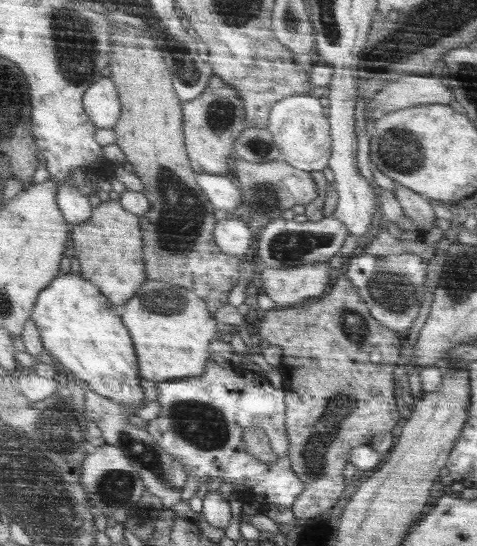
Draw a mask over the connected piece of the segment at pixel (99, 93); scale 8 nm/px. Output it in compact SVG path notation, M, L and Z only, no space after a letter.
M109 75L95 82L82 98L83 107L95 127L112 128L121 115L121 100Z

